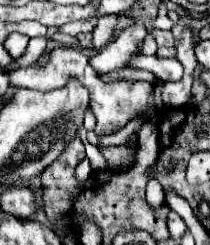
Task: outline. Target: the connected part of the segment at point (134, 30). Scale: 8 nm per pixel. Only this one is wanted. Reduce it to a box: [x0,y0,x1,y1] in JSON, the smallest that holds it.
[90,22,146,74]

